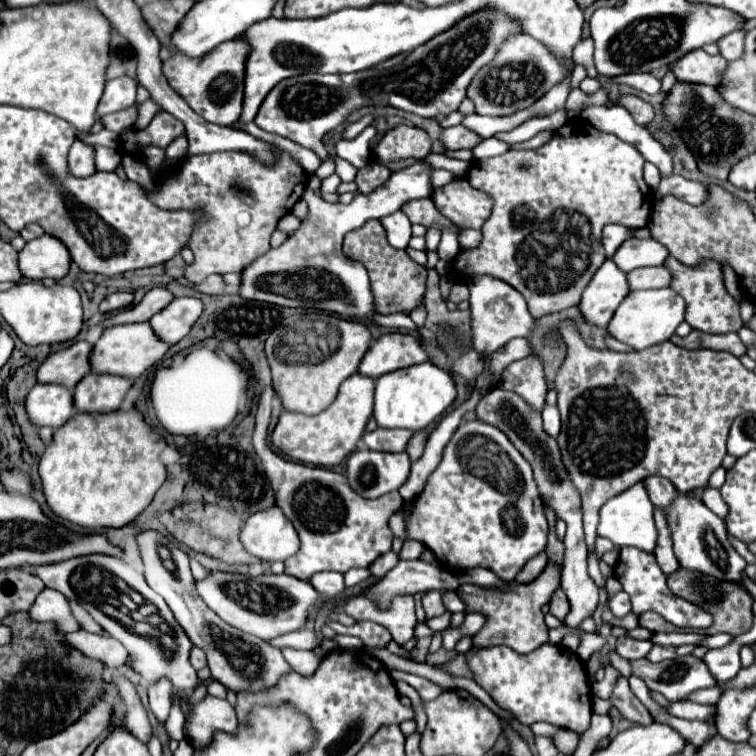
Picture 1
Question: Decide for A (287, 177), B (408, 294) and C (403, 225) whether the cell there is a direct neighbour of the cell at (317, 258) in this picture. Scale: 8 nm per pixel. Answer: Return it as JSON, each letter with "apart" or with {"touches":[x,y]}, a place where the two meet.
{"A":{"touches":[255,259]},"B":{"touches":[359,261]},"C":{"touches":[390,214]}}

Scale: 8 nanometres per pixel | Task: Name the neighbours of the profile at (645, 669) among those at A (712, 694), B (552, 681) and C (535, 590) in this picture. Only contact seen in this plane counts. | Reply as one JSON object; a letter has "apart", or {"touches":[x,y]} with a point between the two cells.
{"A":{"touches":[701,688]},"B":"apart","C":"apart"}

